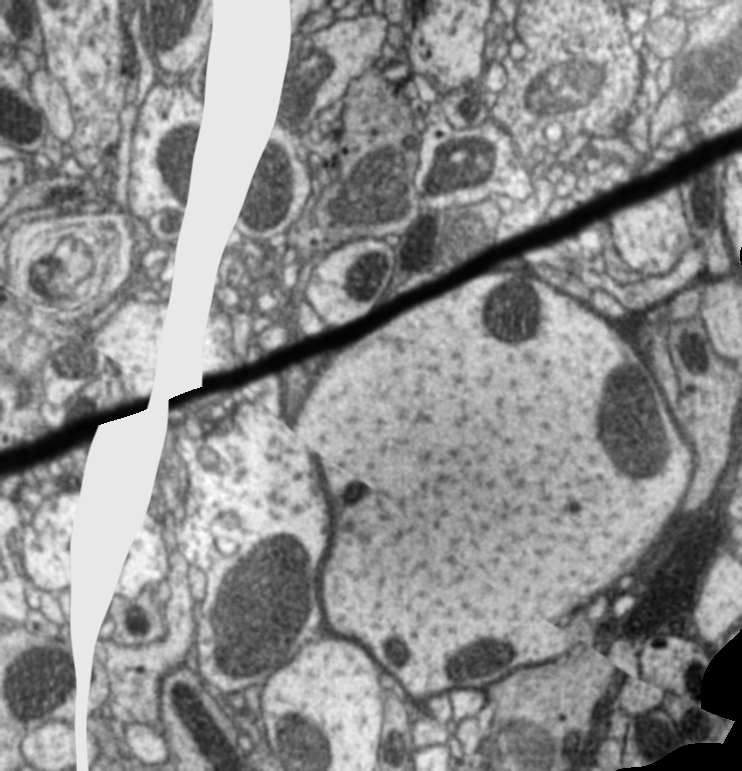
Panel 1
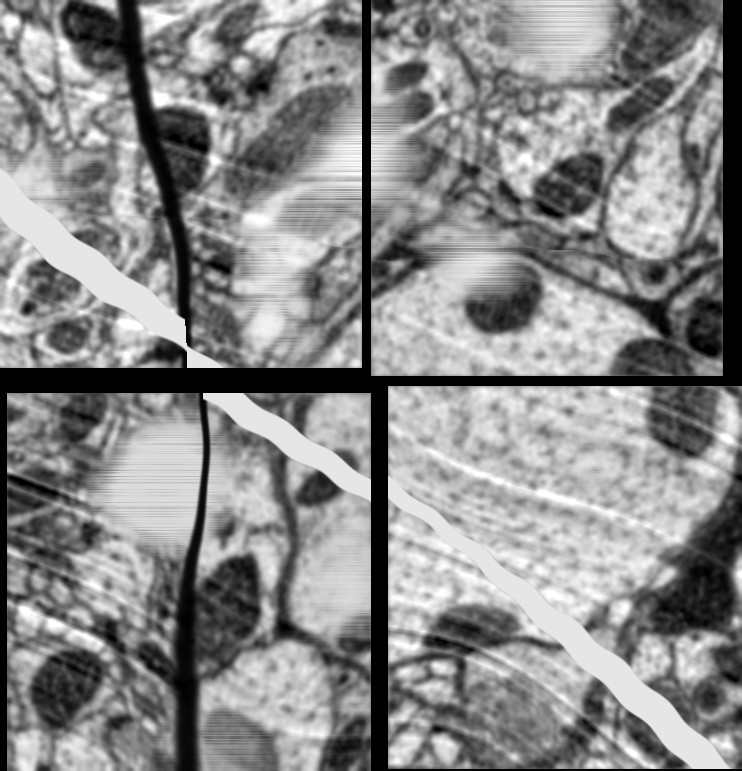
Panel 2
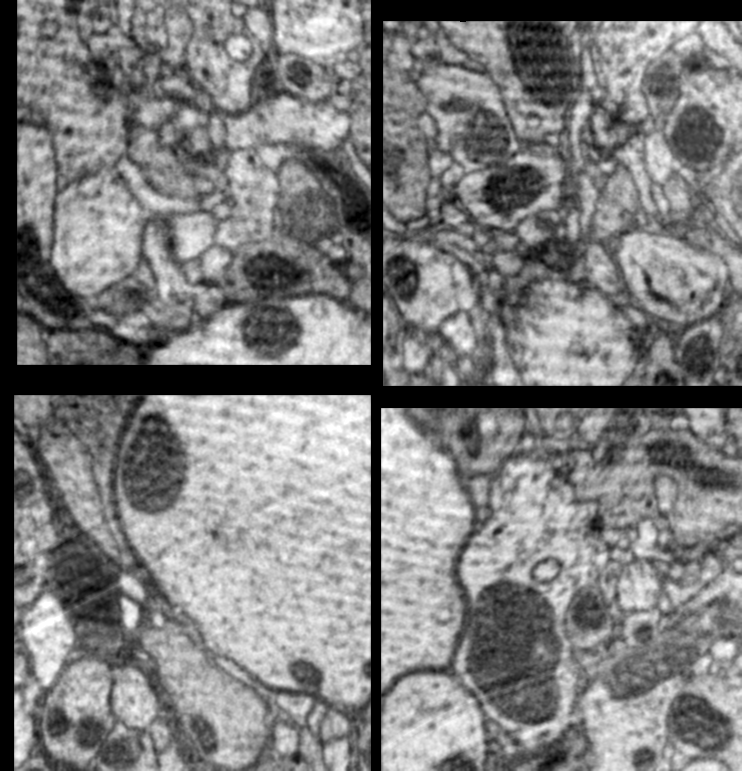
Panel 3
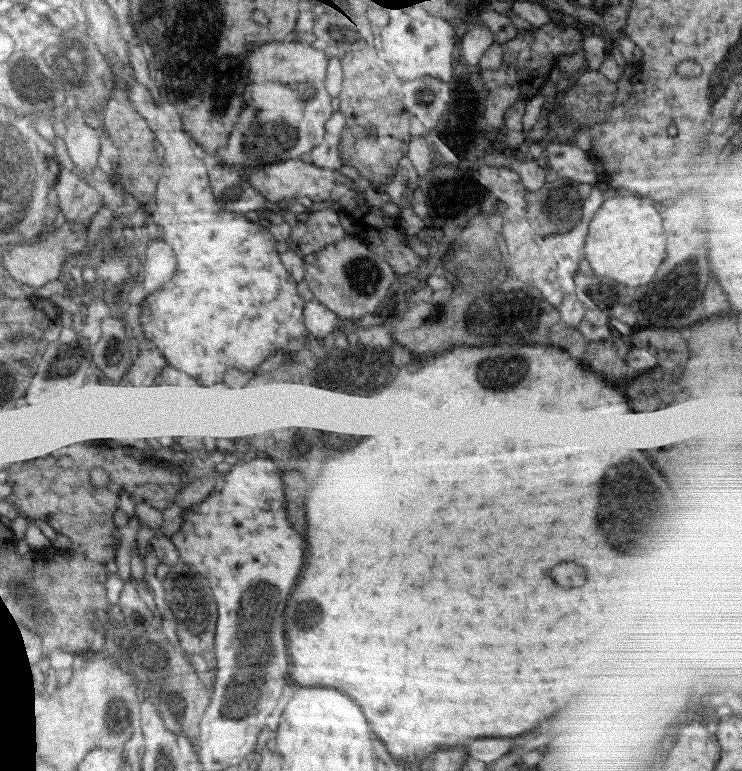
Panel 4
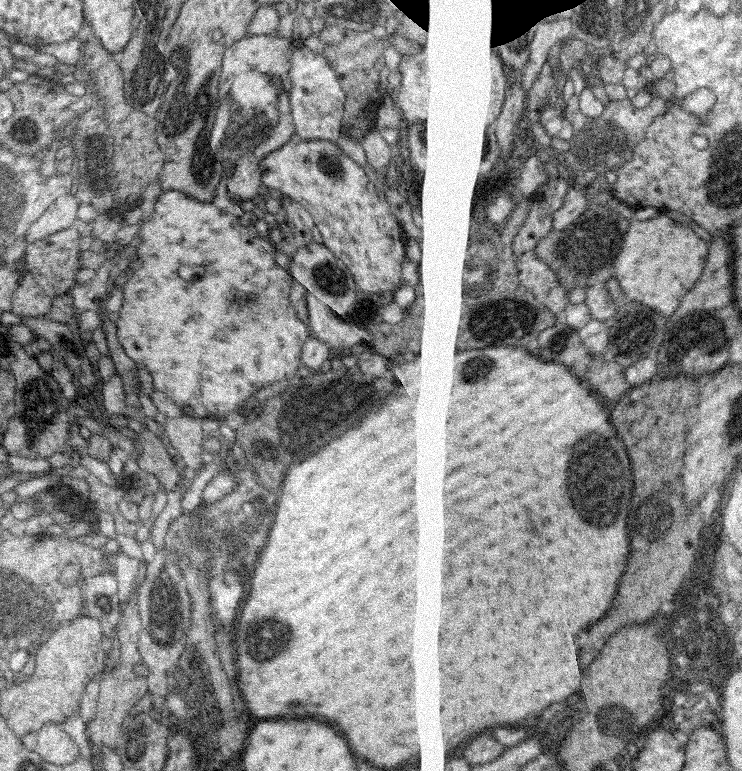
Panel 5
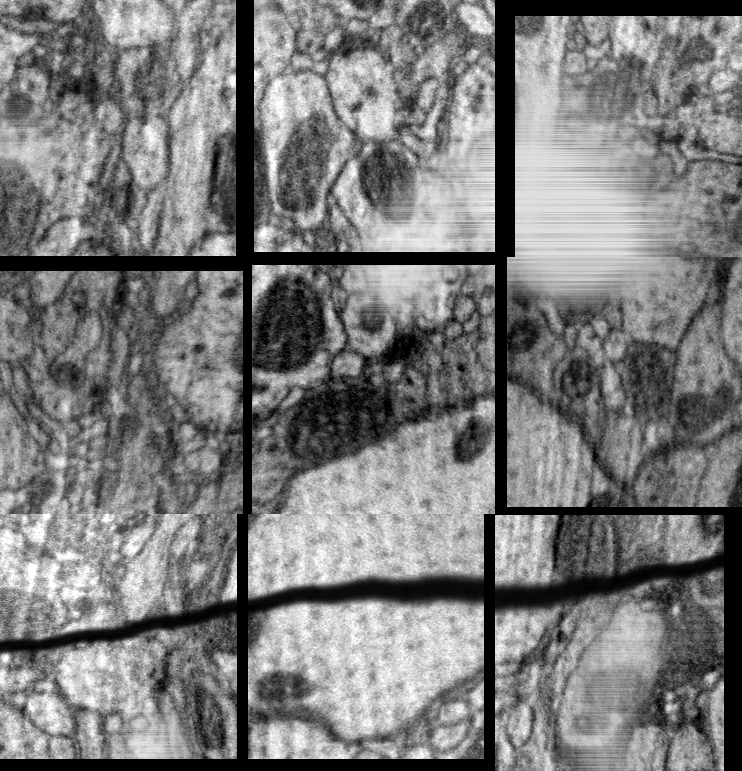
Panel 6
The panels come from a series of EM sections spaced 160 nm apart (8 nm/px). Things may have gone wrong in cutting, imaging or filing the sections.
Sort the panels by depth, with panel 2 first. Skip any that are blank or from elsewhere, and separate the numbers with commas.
2, 1, 3, 4, 5, 6

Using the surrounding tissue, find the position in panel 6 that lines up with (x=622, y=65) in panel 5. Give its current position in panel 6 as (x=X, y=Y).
(x=658, y=100)

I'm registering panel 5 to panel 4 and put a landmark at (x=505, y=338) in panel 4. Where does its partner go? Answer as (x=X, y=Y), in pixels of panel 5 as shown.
(x=496, y=329)

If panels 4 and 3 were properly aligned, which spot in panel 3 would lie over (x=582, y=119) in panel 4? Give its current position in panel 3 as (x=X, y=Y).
(x=148, y=97)

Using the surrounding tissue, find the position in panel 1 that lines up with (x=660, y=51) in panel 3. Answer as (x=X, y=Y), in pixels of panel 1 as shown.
(x=43, y=23)

